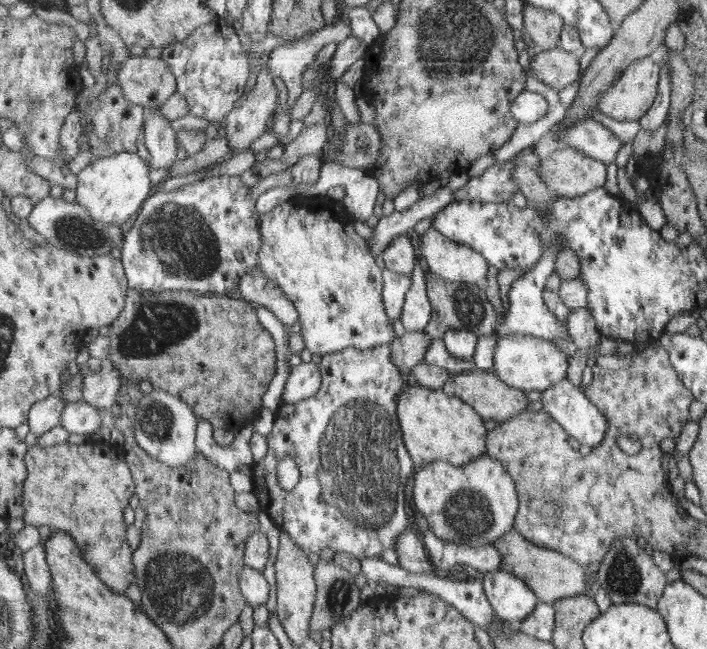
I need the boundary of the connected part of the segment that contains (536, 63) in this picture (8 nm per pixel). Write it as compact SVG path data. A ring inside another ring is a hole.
M557 46L546 51L537 49L537 54L530 58L530 68L533 77L558 92L581 78L584 70L581 70L579 62L579 54Z

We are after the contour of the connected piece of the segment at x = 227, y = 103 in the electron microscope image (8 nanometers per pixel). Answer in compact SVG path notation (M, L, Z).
M216 17L215 20L195 29L188 39L163 49L161 58L169 64L173 75L178 79L178 91L188 99L191 114L204 118L213 125L221 126L227 114L233 110L235 102L247 92L246 86L251 77L250 60L247 54L233 24Z

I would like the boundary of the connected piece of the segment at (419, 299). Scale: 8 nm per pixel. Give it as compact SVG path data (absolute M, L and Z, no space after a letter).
M419 264L411 273L413 287L406 295L401 322L406 331L426 331L432 318L432 305L428 296L428 285L426 276L423 274Z

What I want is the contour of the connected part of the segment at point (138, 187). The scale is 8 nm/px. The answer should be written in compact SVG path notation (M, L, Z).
M135 152L117 153L92 160L78 175L76 200L89 209L97 223L125 224L144 207L156 187L149 178L150 163Z

